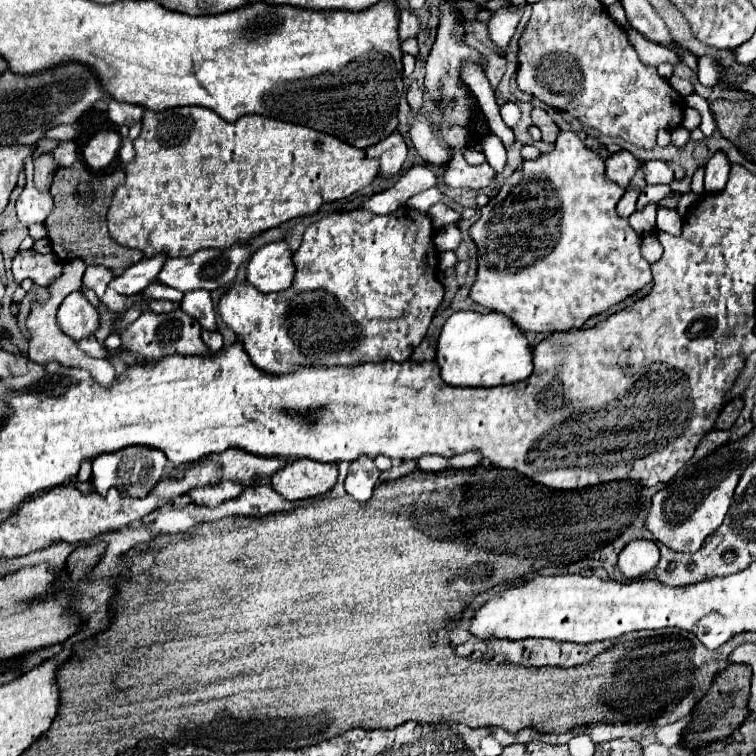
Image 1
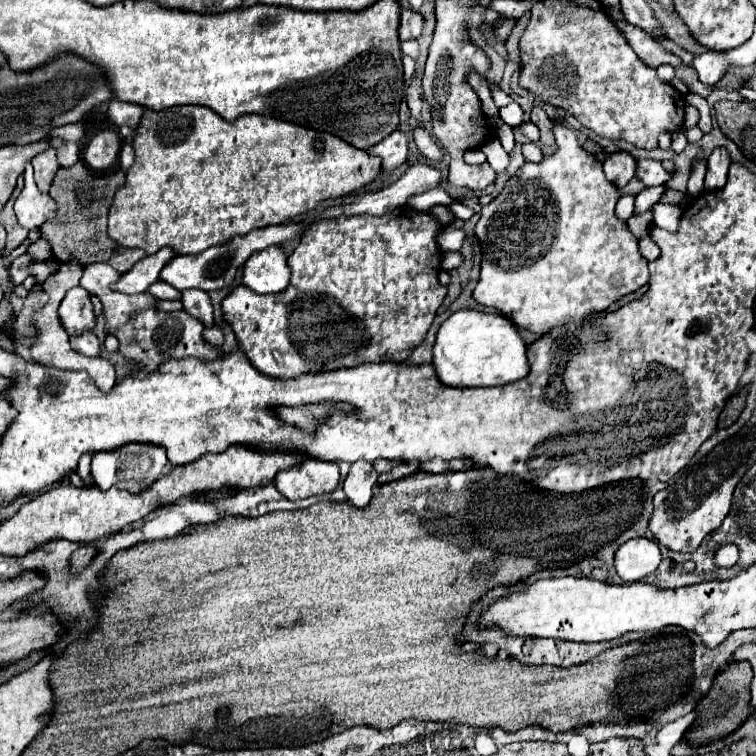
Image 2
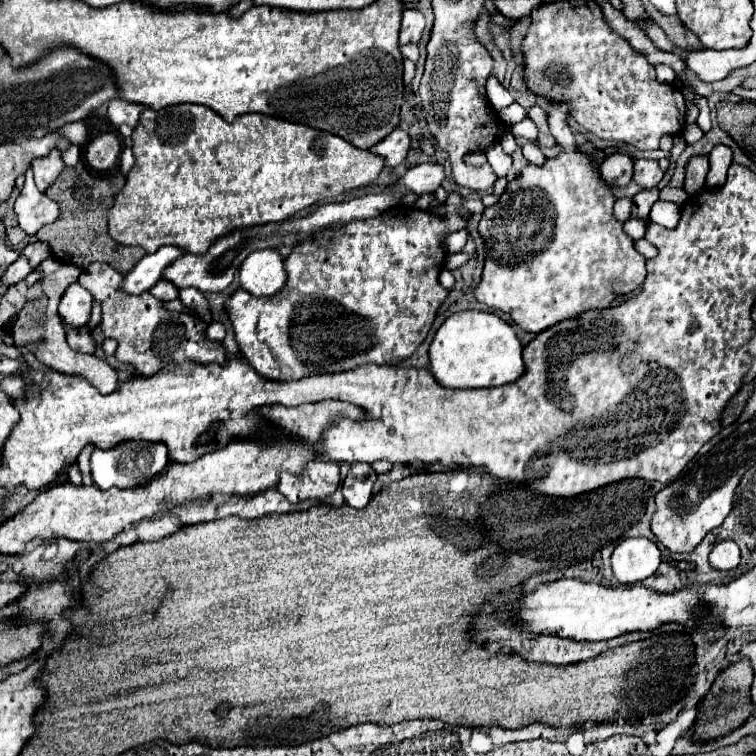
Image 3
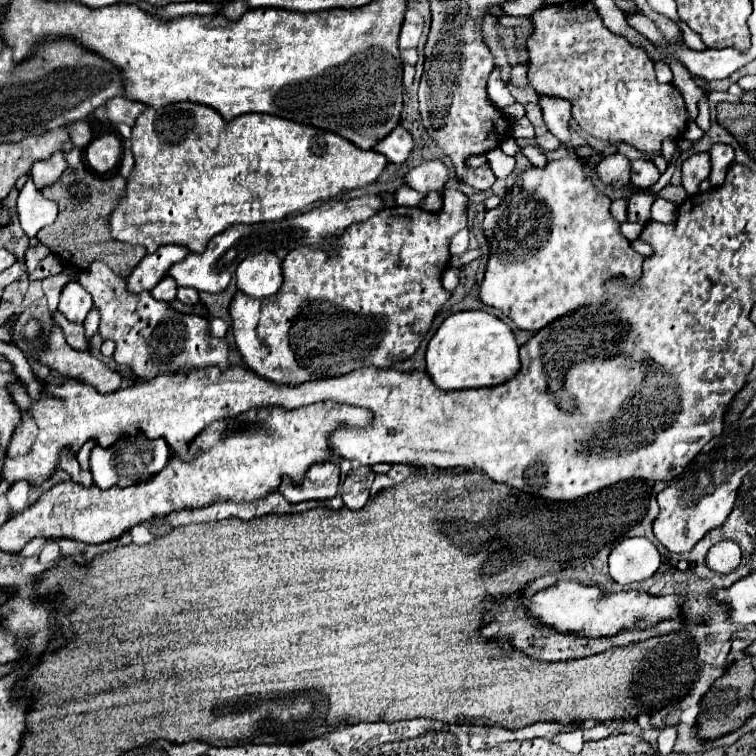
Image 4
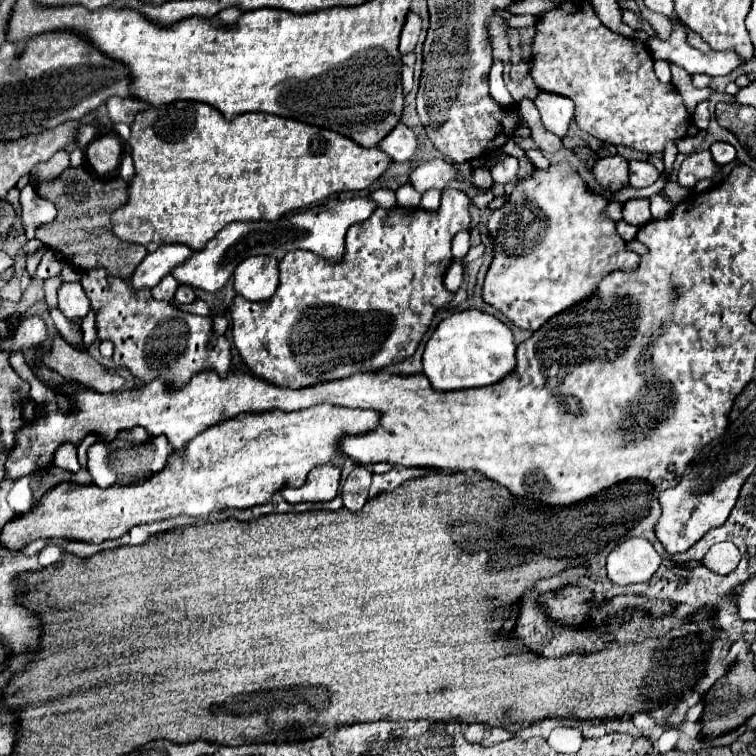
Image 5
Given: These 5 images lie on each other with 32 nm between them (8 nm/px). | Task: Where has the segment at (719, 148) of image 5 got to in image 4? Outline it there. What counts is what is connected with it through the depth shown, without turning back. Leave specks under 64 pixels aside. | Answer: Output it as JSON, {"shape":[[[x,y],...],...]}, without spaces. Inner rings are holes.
{"shape":[[[714,144],[710,150],[710,162],[712,162],[712,172],[708,176],[710,186],[720,186],[724,184],[726,170],[734,162],[734,150],[728,144]]]}

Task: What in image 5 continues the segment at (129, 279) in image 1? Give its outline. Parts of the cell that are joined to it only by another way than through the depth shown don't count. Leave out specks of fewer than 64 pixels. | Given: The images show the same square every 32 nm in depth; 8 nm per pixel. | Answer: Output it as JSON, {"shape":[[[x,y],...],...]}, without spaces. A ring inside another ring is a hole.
{"shape":[[[166,244],[160,246],[156,252],[146,254],[146,258],[140,262],[136,272],[130,276],[130,286],[134,290],[154,288],[166,274],[172,272],[174,266],[182,264],[192,250],[182,244]]]}

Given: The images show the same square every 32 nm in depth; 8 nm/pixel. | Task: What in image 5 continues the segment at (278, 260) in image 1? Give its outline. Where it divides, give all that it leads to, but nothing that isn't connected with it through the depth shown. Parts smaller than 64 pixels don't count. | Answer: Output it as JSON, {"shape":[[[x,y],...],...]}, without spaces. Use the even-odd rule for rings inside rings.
{"shape":[[[252,256],[234,272],[236,294],[248,300],[268,300],[278,288],[278,260],[274,256]]]}

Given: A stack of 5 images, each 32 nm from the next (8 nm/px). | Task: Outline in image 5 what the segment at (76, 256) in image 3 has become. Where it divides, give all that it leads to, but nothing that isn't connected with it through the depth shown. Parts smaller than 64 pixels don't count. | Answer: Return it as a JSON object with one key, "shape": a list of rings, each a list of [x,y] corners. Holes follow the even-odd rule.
{"shape":[[[84,166],[66,168],[54,182],[38,184],[36,190],[42,198],[54,202],[58,208],[56,220],[36,230],[36,238],[40,242],[44,242],[50,250],[62,254],[66,262],[74,264],[82,272],[100,264],[108,268],[110,274],[122,280],[130,280],[132,272],[144,260],[148,250],[140,244],[122,242],[112,234],[110,216],[128,200],[128,184],[120,176],[116,176],[116,180],[104,180]]]}

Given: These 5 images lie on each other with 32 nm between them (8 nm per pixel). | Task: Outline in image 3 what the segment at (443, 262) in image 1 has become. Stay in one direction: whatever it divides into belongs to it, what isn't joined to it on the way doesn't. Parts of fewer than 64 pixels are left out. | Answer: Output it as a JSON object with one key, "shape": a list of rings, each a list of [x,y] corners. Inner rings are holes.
{"shape":[[[463,252],[460,253],[447,253],[444,267],[448,270],[455,270],[468,262],[470,259],[475,258],[476,253],[473,254],[466,254]]]}

